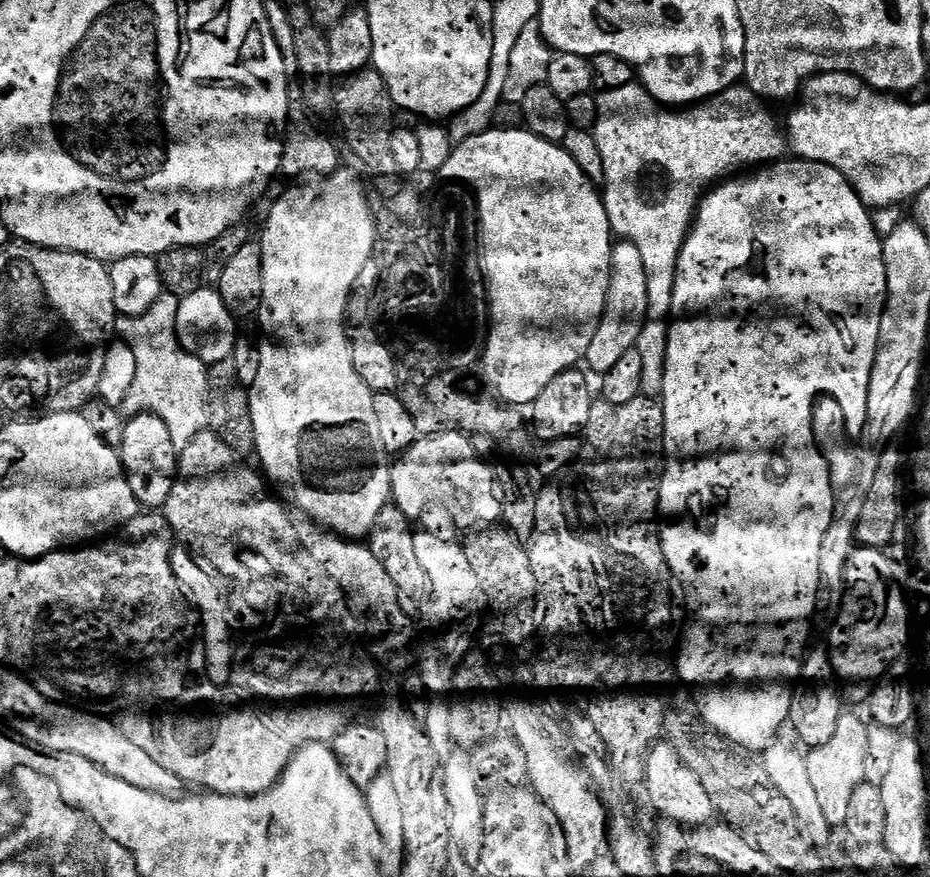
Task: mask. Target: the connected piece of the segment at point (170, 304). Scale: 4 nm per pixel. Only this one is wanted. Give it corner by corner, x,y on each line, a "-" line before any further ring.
160,296
150,310
141,316
125,316
117,319
116,332
123,343
134,350
134,362
138,362
138,370
134,374
134,386
130,386
130,394
126,394
126,402
120,404
120,411
125,417
150,415
157,416
166,424
166,430
170,432
170,438
178,450
183,450
193,438
208,428
208,368
198,358
189,354
178,342
176,337
176,319
178,318
178,306
181,297

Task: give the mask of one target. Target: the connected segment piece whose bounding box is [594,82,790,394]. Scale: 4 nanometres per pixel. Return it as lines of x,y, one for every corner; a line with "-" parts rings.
633,82
618,86
618,90
601,91
598,96
600,121
594,129
598,151
602,154
602,166
606,166
602,195
606,214
610,218
613,233
621,241
638,246
642,254
642,266
646,270
646,298
648,317
636,343
642,354
642,389
656,394
664,387
664,363
668,345
668,326
672,311
674,278
682,246
701,200
713,186
735,177
743,168
756,170
769,162
779,162
789,155
790,137
780,124
767,112
761,101
746,86
733,86
699,104
673,110
657,104
643,84

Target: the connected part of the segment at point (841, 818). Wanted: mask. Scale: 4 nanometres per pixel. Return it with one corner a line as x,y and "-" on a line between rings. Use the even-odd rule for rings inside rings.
845,719
834,730
834,738
826,746
811,749
806,756
806,770
810,770
810,783
822,805
824,822
829,826
843,826
850,806
850,797
864,783
864,746
866,724
860,720

